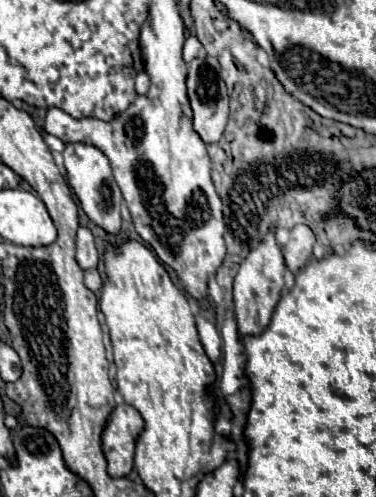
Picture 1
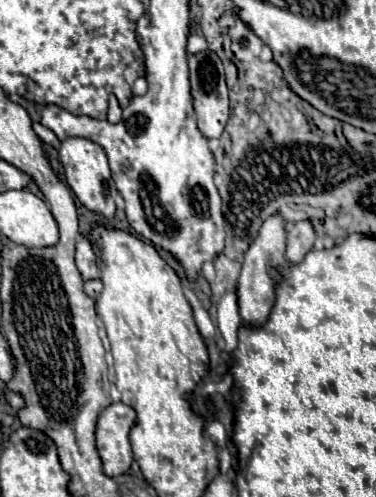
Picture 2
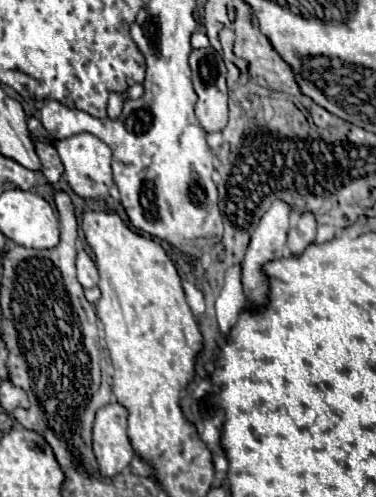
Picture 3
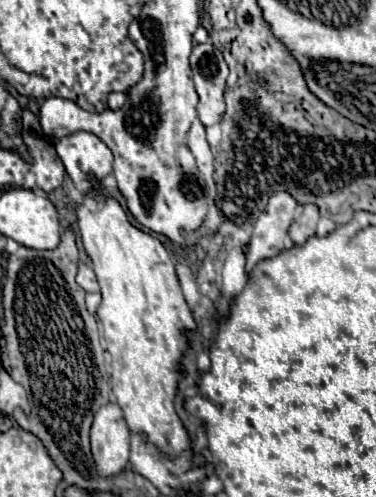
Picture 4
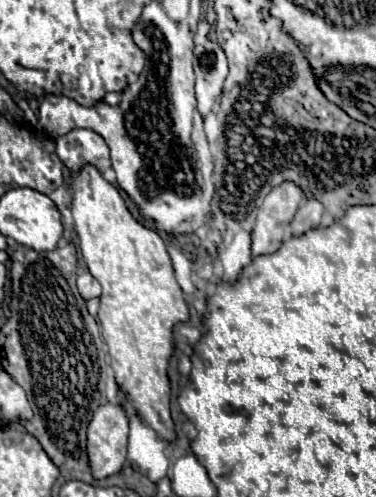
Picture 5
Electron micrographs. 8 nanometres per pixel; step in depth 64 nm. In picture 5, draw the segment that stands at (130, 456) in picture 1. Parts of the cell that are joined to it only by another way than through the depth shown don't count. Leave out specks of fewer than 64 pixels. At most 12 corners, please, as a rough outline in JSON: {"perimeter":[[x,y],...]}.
{"perimeter":[[118,404],[100,406],[88,426],[96,480],[126,462],[128,418]]}

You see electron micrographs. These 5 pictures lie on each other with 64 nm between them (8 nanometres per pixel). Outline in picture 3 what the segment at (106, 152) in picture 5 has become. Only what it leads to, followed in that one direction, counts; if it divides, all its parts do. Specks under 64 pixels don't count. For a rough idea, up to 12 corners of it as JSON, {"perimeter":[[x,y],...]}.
{"perimeter":[[92,134],[56,142],[70,188],[98,200],[112,188],[110,148]]}

